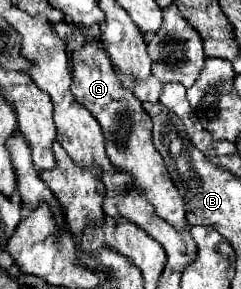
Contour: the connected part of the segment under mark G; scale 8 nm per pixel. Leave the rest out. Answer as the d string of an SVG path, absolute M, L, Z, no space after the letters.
M73 34L65 42L67 56L71 64L71 92L75 100L87 108L99 126L103 128L105 142L107 142L107 156L111 158L113 166L123 168L133 174L133 184L147 192L147 198L155 206L155 212L167 220L169 224L175 224L175 228L185 228L185 202L171 184L171 178L167 174L167 168L163 164L163 158L153 148L151 142L151 118L141 108L141 102L135 98L131 90L127 90L119 78L115 76L111 68L111 60L107 52L97 42L85 40L83 34Z

